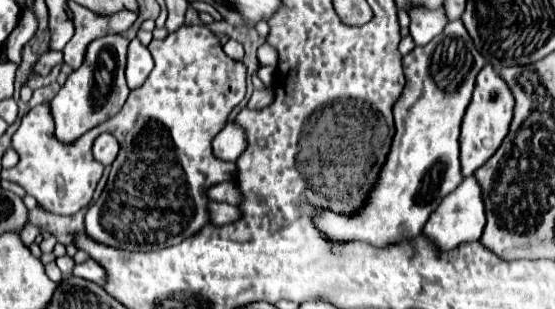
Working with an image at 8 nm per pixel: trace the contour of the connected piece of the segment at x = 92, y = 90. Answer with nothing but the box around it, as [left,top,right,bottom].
[51,35,129,143]

